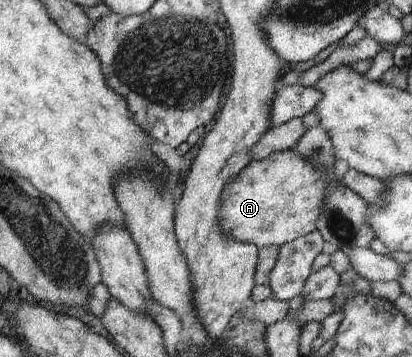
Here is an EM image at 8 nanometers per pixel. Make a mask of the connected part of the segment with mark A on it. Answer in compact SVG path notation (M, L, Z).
M295 150L275 152L265 159L251 160L238 176L235 176L234 180L229 180L222 189L218 207L218 226L235 241L247 242L258 248L281 247L316 229L316 219L326 198L327 184L330 182L324 179L324 168L318 172Z

